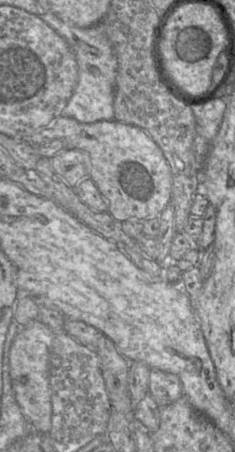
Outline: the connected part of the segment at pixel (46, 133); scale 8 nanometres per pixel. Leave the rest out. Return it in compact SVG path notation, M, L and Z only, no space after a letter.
M60 116L47 127L32 133L26 141L39 145L61 139L67 148L85 152L89 159L89 177L108 204L108 213L116 220L144 221L158 217L171 203L172 174L162 150L142 128L121 121L100 120L80 123Z

